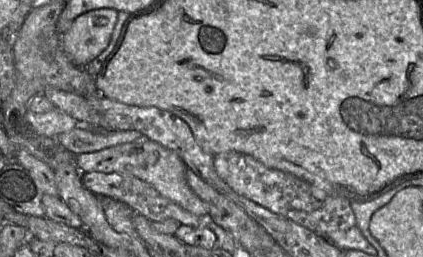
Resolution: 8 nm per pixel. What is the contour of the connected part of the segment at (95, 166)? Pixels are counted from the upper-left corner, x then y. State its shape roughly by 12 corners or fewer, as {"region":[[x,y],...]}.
{"region":[[145,136],[79,154],[81,173],[130,175],[199,218],[209,205],[176,152]]}

